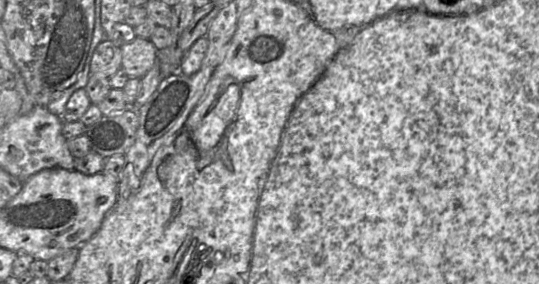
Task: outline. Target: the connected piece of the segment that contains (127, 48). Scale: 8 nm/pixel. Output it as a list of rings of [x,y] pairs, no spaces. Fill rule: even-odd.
[[[136,37],[120,46],[121,69],[129,78],[142,78],[156,63],[157,49],[149,39]]]

